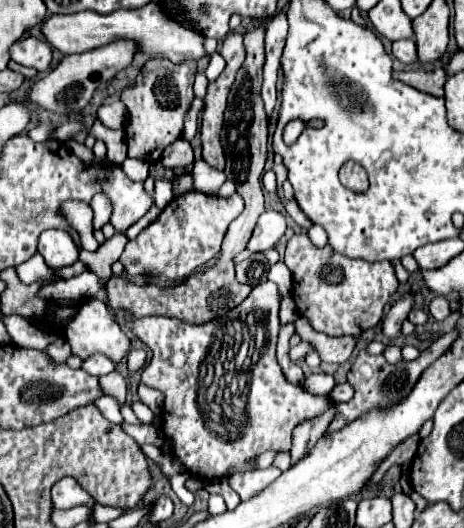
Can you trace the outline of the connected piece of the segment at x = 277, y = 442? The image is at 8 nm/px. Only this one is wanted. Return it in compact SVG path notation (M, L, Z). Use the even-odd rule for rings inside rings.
M264 282L252 288L250 296L238 304L226 316L210 320L208 324L188 324L184 320L176 320L170 316L146 316L132 318L128 310L116 310L116 322L124 324L124 328L144 342L152 350L152 360L142 372L142 382L160 390L164 394L164 410L162 410L162 434L172 440L172 454L180 460L180 464L202 480L224 478L228 472L244 472L246 466L252 464L254 458L268 450L284 450L288 452L292 446L292 430L298 422L308 416L318 416L328 408L326 396L314 396L300 386L294 386L286 380L282 368L276 362L276 342L278 342L278 308L280 308L280 292L274 282ZM232 320L260 320L264 324L264 348L260 348L260 360L252 364L252 380L248 384L248 404L244 406L244 416L248 416L248 428L244 428L244 436L240 440L220 440L216 432L208 432L208 424L204 424L204 412L200 412L200 364L204 364L204 356L208 356L208 348L212 348L212 340L216 340L216 332L220 328L228 328Z

